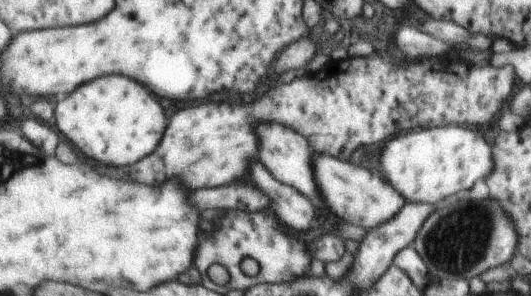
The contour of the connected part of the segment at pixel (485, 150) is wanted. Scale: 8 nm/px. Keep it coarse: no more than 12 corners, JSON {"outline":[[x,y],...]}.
{"outline":[[457,124],[394,137],[381,176],[414,204],[468,193],[495,162]]}

